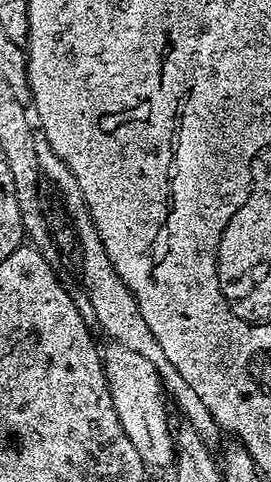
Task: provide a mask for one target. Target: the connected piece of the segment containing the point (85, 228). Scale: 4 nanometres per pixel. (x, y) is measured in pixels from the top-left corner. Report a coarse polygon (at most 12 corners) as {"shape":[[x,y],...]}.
{"shape":[[36,142],[81,246],[91,310],[114,343],[156,367],[174,405],[196,396],[119,278],[70,168]]}

